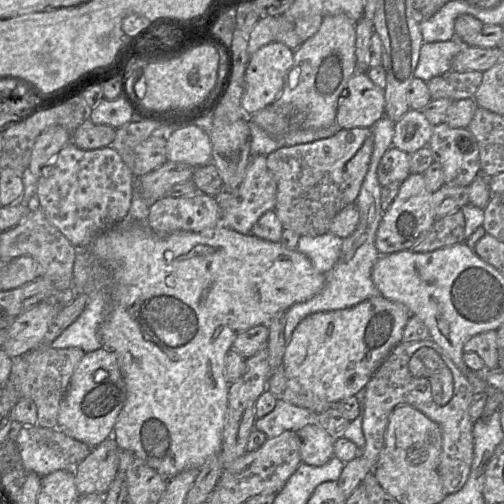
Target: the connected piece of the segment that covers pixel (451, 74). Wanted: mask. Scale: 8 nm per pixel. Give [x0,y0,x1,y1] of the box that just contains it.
[427,71,483,101]

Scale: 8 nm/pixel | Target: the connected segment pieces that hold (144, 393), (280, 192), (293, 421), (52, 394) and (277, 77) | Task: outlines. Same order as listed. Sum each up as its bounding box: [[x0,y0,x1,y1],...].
[[89,224,325,480],[266,128,374,236],[254,400,318,438],[8,346,86,428],[241,41,294,115]]

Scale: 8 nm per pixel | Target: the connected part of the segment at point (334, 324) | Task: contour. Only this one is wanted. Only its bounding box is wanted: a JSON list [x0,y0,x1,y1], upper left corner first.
[282,296,411,405]

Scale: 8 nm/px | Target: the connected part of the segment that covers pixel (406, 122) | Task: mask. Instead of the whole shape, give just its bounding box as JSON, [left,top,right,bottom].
[392,109,433,154]

